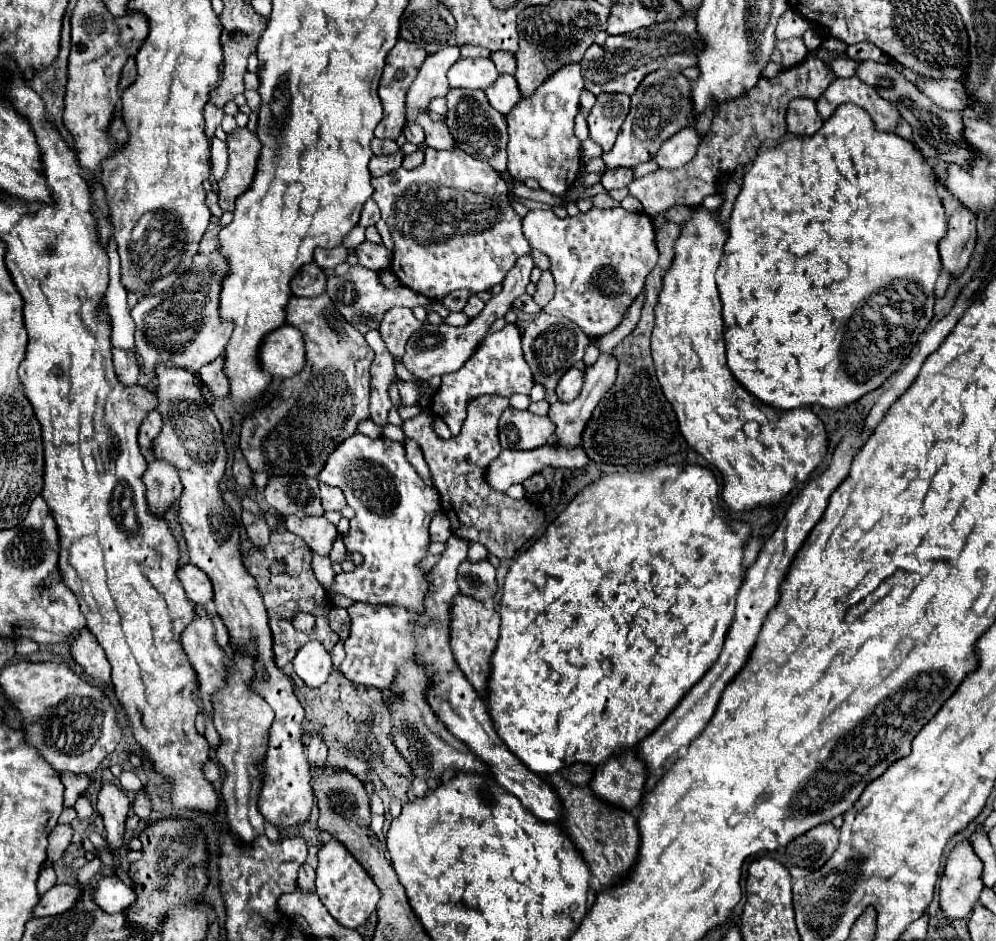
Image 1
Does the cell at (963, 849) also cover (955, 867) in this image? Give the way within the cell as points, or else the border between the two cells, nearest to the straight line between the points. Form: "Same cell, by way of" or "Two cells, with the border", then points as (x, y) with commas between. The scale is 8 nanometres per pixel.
Same cell, by way of (959, 858)

